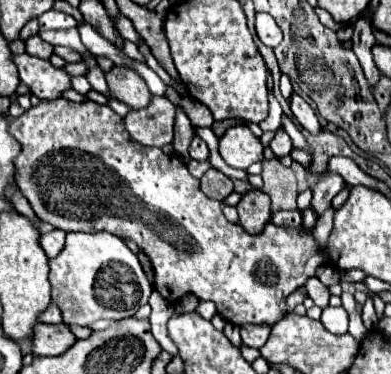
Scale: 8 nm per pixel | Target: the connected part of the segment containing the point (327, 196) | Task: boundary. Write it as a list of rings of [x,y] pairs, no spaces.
[[[327,171],[313,187],[313,201],[311,201],[311,209],[315,209],[317,215],[321,215],[333,201],[333,197],[345,187],[345,181],[341,179],[341,175]]]

